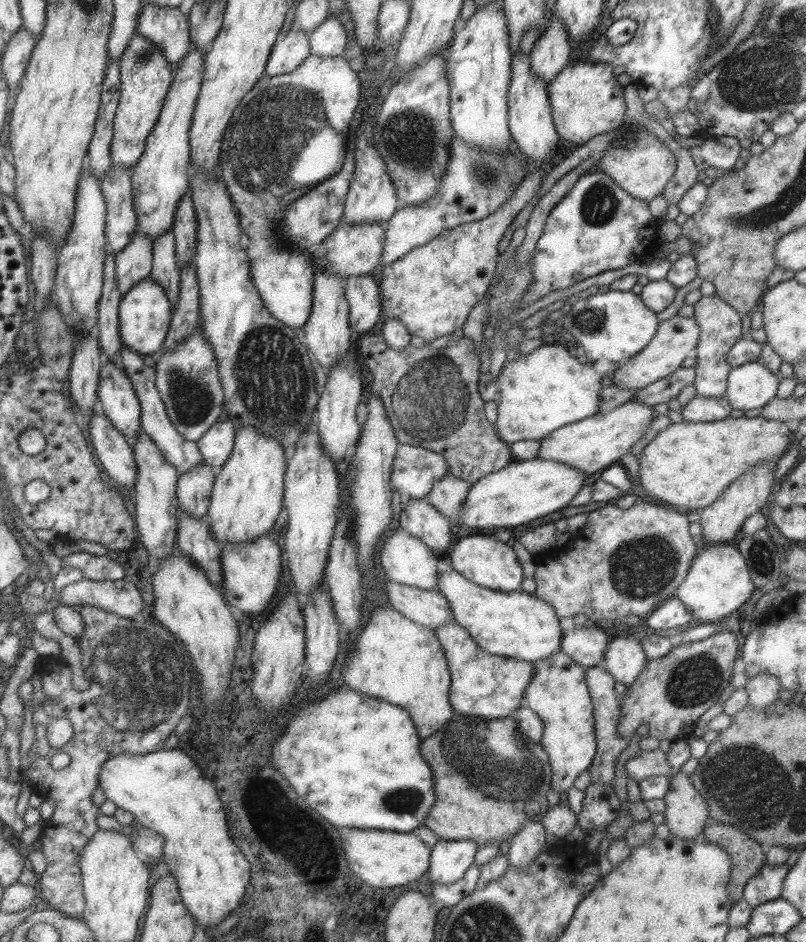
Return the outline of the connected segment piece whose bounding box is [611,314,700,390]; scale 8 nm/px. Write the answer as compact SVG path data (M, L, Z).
M677 314L670 319L660 321L658 330L646 345L646 348L628 362L620 364L611 374L612 384L617 384L620 388L637 390L661 378L670 376L682 366L687 357L695 353L695 346L698 344L699 336L700 327L694 317L680 317Z

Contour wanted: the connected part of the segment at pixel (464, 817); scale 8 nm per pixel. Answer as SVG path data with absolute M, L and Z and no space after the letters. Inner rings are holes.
M454 713L436 732L421 738L420 750L432 769L435 803L424 825L446 840L475 840L479 846L516 836L529 822L541 821L550 808L546 793L550 790L553 770L547 752L540 742L530 743L518 730L512 715L487 719L481 716Z

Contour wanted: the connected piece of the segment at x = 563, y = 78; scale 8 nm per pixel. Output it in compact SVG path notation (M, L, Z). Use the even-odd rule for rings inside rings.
M581 57L568 64L547 84L552 116L559 138L583 145L597 135L620 130L626 118L624 88L613 74L613 64L598 63Z

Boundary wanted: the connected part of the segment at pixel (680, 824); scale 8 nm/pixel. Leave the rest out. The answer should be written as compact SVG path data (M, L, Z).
M683 771L669 778L670 788L664 795L665 824L671 835L681 839L702 838L703 828L711 819L709 804Z

